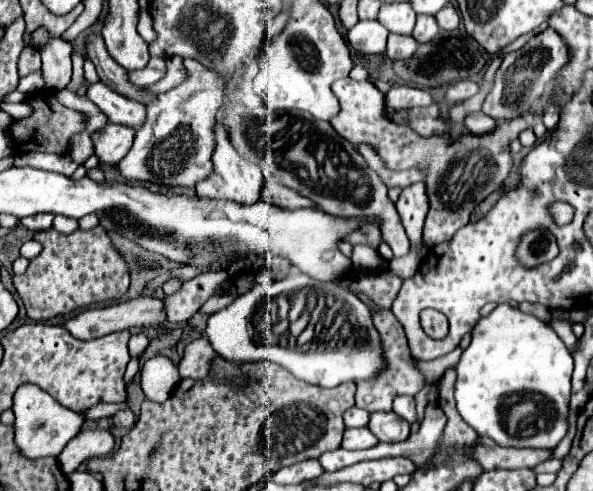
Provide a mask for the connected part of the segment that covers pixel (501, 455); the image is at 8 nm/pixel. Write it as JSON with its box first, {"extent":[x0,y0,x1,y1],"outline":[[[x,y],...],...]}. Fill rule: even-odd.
{"extent":[473,438,549,470],"outline":[[[479,438],[473,456],[483,464],[485,470],[519,470],[535,468],[539,462],[549,458],[549,450],[515,450],[501,448],[491,438]]]}

